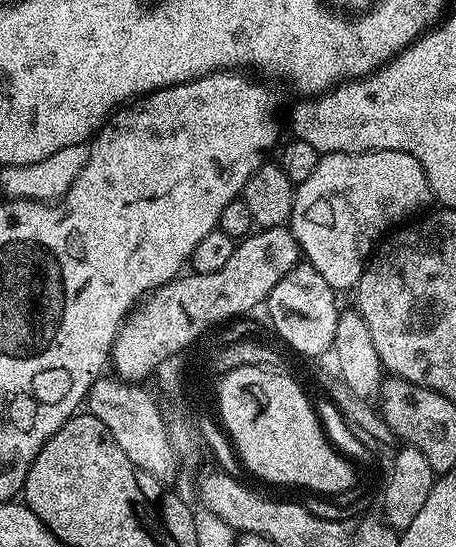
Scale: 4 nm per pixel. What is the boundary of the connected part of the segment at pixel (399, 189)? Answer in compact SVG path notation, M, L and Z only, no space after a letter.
M400 150L328 152L319 155L316 170L312 170L312 174L295 187L288 227L298 242L301 255L313 268L320 270L320 274L324 274L324 282L328 282L335 293L342 294L345 288L357 289L362 271L384 233L397 229L403 222L421 213L427 207L425 204L431 203L431 200L432 193L426 172L422 164L412 158L412 154Z

